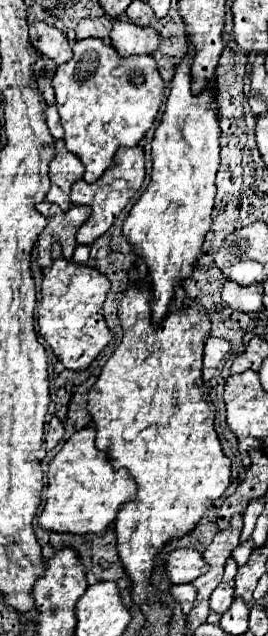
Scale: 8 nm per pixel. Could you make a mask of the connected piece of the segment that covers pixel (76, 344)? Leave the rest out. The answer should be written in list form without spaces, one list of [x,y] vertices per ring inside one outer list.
[[[65,259],[53,261],[49,271],[43,275],[43,297],[37,313],[39,333],[65,369],[85,371],[111,341],[111,331],[103,319],[103,301],[109,289],[111,283],[105,275],[87,265],[77,265]]]

